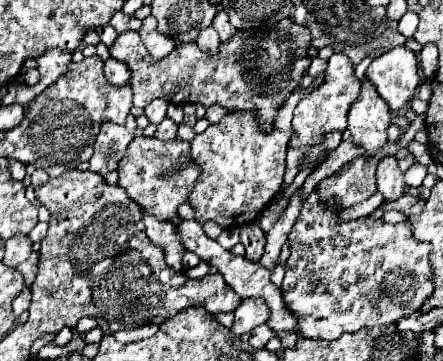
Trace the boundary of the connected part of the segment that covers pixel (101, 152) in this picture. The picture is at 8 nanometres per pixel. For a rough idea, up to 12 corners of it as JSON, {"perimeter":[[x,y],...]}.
{"perimeter":[[134,115],[122,125],[104,123],[90,171],[114,171],[136,131]]}

